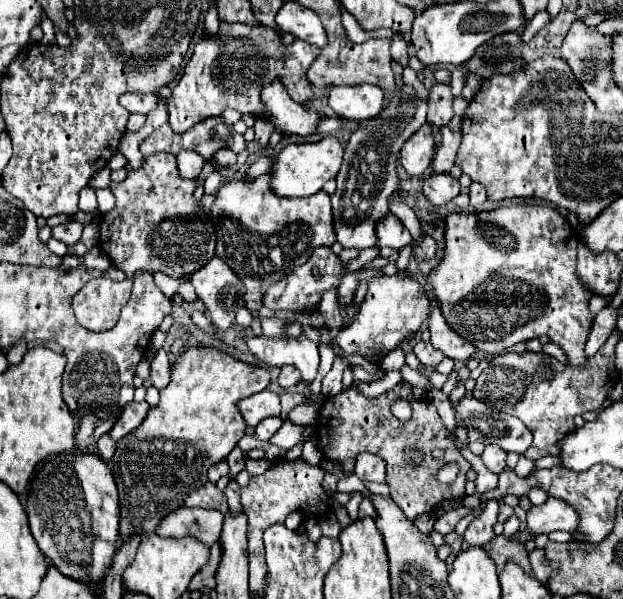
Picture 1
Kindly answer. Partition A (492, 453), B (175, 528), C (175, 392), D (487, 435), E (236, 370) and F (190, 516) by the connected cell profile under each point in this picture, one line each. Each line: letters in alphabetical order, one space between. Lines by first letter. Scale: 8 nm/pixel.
A
B F
C E
D

